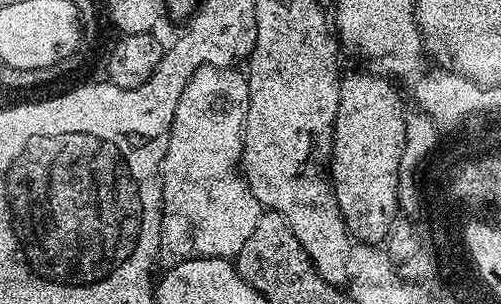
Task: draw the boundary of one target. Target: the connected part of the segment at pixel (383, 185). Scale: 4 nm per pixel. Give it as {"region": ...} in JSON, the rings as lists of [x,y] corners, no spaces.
{"region":[[[346,72],[339,87],[331,180],[345,225],[361,243],[384,242],[399,217],[400,156],[404,151],[407,107],[401,102],[398,86],[390,81],[377,73]]]}

